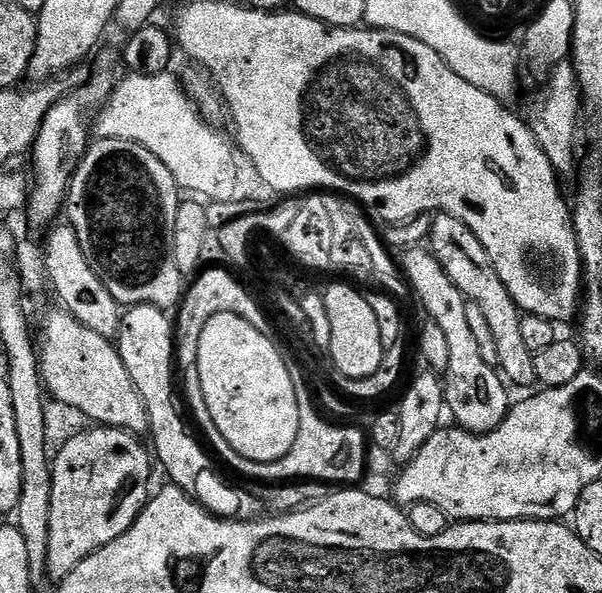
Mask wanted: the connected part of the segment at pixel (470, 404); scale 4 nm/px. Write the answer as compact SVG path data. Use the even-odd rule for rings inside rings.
M410 248L401 255L401 258L401 269L402 266L406 269L407 280L410 281L411 288L418 293L418 298L422 301L423 308L426 309L425 317L435 321L440 326L441 331L444 332L445 339L448 340L448 366L444 371L444 406L448 411L449 417L451 414L458 421L455 423L470 434L492 432L500 425L504 420L504 416L510 410L512 397L510 398L509 392L511 393L511 391L508 389L501 373L488 360L484 360L484 356L480 356L480 346L476 344L472 328L468 328L468 312L466 311L468 303L466 297L460 292L460 288L456 288L456 284L452 284L452 280L448 280L444 268L440 268L437 260L430 255L429 249Z

